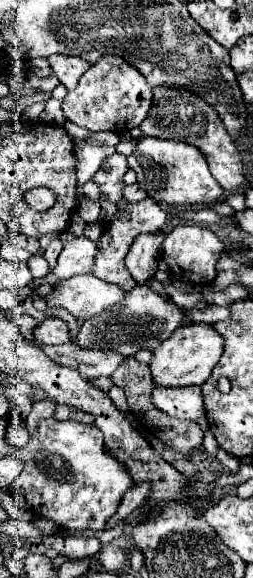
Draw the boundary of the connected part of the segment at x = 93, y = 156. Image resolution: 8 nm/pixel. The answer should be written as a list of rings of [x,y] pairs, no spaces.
[[[78,139],[76,141],[76,147],[74,147],[74,155],[78,159],[78,185],[76,185],[76,197],[74,197],[74,211],[78,211],[80,207],[80,201],[84,197],[84,183],[88,183],[94,173],[100,169],[100,163],[111,155],[115,153],[115,147],[96,147],[92,143],[88,143],[86,139]]]

